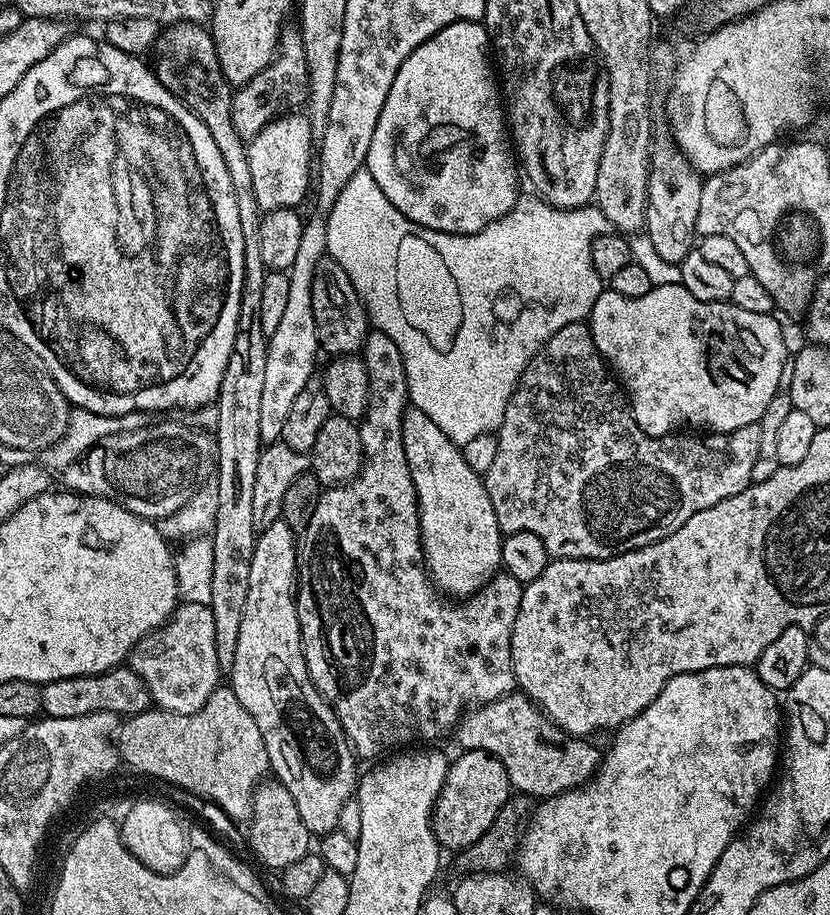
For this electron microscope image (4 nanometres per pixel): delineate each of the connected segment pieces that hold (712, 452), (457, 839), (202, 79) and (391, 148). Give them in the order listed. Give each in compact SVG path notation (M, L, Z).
M587 323L567 324L554 334L534 354L534 358L526 366L512 390L512 396L504 411L504 417L496 436L498 452L494 454L494 463L490 470L483 472L486 494L490 494L490 502L494 506L494 514L498 518L501 533L529 532L538 534L542 542L546 542L549 557L562 560L609 560L623 552L638 550L642 546L650 546L678 530L682 522L694 518L698 510L706 510L726 498L734 498L734 494L742 494L752 483L754 462L758 462L758 454L762 446L762 430L759 424L742 426L738 430L727 434L673 434L670 436L651 436L638 426L632 417L632 409L627 395L621 385L610 375L609 365L600 351L594 346L594 338Z
M464 750L459 754L457 760L449 763L444 785L432 809L432 828L436 832L436 841L444 850L463 850L478 842L478 838L490 830L494 818L498 818L510 798L508 775L498 758L482 750Z
M169 24L156 40L155 56L154 71L158 82L162 82L170 94L177 96L200 119L202 126L210 130L210 138L214 138L218 145L218 154L222 154L222 162L226 162L226 171L230 173L230 182L234 186L243 248L252 248L252 240L260 240L262 213L254 196L250 158L247 157L248 145L238 130L234 130L234 88L222 74L222 66L218 66L218 54L214 50L211 31L203 24Z
M459 20L446 26L402 62L394 86L386 94L386 106L382 106L378 126L374 126L366 170L403 216L430 230L459 236L474 234L514 207L521 195L522 176L506 123L502 88L490 59L488 31L483 23Z

